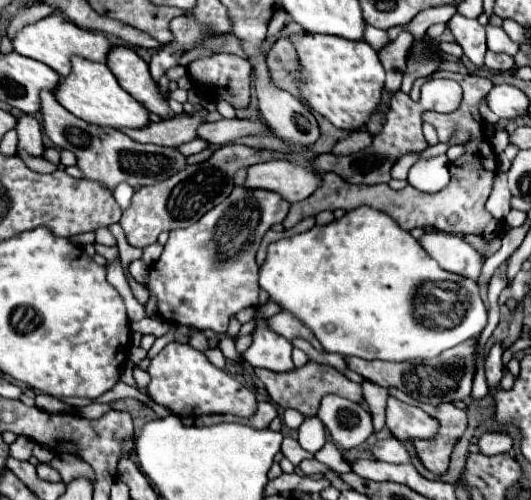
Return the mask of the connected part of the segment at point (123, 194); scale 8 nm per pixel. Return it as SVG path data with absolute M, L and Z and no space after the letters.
M119 184L119 188L117 188L117 194L115 194L115 200L117 200L117 204L121 206L121 210L129 208L133 192L135 192L135 190L133 190L133 188L129 188L127 184Z

